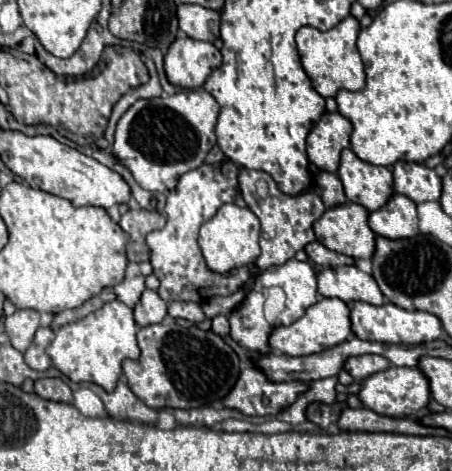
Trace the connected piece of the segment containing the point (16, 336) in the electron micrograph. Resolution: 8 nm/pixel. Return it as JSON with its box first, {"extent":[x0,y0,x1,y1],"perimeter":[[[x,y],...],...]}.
{"extent":[4,309,40,353],"perimeter":[[[18,309],[14,315],[6,317],[4,323],[12,347],[24,353],[30,347],[36,329],[40,327],[40,315],[32,309]]]}

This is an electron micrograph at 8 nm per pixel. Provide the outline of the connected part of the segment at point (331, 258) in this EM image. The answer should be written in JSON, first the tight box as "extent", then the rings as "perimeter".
{"extent":[306,241,356,267],"perimeter":[[[314,241],[314,243],[308,243],[306,249],[308,257],[316,263],[316,265],[322,265],[322,267],[340,267],[340,265],[354,265],[356,261],[348,255],[340,255],[336,251],[330,251],[326,249],[322,243]]]}

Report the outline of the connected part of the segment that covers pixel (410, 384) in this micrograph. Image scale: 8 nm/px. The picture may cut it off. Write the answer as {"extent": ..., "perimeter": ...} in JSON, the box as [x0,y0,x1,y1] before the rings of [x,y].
{"extent":[358,367,430,417],"perimeter":[[[388,367],[386,371],[374,373],[362,381],[362,389],[358,393],[364,407],[376,411],[378,415],[386,417],[408,417],[410,413],[418,413],[420,409],[426,409],[430,403],[430,385],[426,375],[422,375],[420,369],[412,367]]]}

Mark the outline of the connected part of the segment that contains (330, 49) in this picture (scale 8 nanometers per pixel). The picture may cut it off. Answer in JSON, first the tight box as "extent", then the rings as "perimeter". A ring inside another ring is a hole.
{"extent":[296,15,366,97],"perimeter":[[[350,15],[330,31],[318,31],[318,29],[312,29],[312,27],[302,27],[296,33],[296,45],[298,45],[300,63],[302,63],[304,71],[306,71],[306,75],[310,77],[312,87],[322,97],[336,97],[336,93],[340,89],[360,91],[364,87],[366,73],[364,73],[364,65],[362,65],[362,59],[360,59],[358,49],[356,49],[358,31],[360,31],[360,25]]]}

